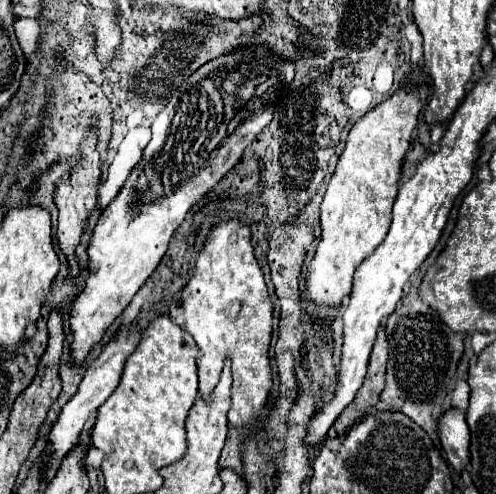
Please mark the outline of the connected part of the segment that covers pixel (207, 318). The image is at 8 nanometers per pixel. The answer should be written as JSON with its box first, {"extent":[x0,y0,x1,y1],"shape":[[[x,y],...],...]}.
{"extent":[170,219,274,427],"shape":[[[238,219],[214,225],[198,253],[190,281],[174,295],[170,305],[172,321],[186,327],[202,349],[202,357],[198,359],[198,377],[200,395],[204,399],[208,399],[216,387],[224,357],[232,361],[234,383],[228,419],[234,427],[244,427],[256,421],[256,415],[266,405],[272,387],[268,347],[272,339],[274,303],[270,301],[250,239],[250,229]]]}

